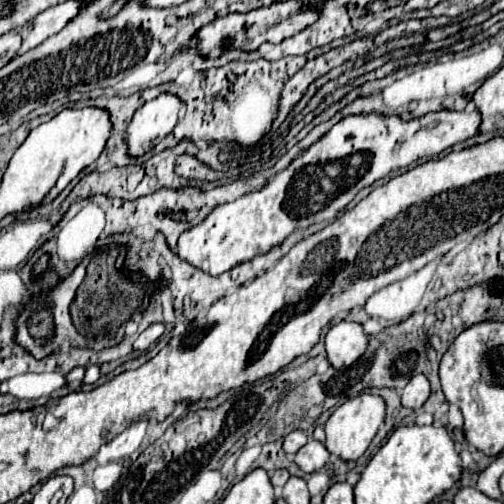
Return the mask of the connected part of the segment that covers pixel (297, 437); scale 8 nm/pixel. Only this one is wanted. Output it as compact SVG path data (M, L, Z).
M293 430L291 434L287 434L285 440L283 440L283 450L285 450L287 458L293 458L295 452L297 452L307 440L309 440L309 438L307 438L305 432L301 432L301 430Z

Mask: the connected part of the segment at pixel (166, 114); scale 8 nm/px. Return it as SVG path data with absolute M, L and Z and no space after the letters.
M159 94L151 102L145 102L133 116L127 130L129 154L143 156L153 150L179 122L179 114L185 110L185 102L175 94Z

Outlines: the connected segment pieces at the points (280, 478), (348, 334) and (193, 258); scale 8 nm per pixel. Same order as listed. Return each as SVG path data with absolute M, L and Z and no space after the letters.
M275 470L273 476L271 476L271 482L273 482L273 488L275 491L275 497L279 498L283 484L287 482L287 478L290 478L289 472L287 470Z
M341 320L333 324L325 336L327 360L337 370L355 364L363 356L365 348L367 348L367 336L361 324L355 322Z
M470 101L461 112L455 110L439 110L439 112L427 112L423 116L403 120L397 114L351 114L343 120L339 120L327 134L323 134L317 142L313 142L307 150L303 150L285 170L277 172L269 182L255 192L247 192L241 198L215 206L203 222L197 226L185 230L179 236L177 242L177 254L191 262L193 266L201 268L203 272L217 276L223 272L229 272L237 268L243 262L251 262L253 258L271 252L273 248L281 246L283 240L299 228L309 228L319 222L333 220L363 188L373 186L377 180L389 176L391 172L397 172L401 168L407 168L413 162L419 162L423 158L431 158L445 148L463 142L477 134L479 128L479 112Z

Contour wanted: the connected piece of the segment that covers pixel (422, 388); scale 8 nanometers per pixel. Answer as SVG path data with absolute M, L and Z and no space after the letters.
M417 374L409 380L409 384L405 386L403 394L401 394L401 402L407 408L419 408L425 404L425 400L429 398L429 380L425 374Z

